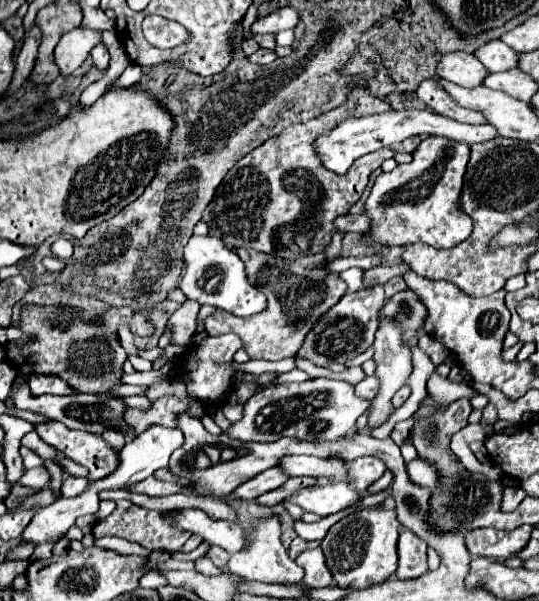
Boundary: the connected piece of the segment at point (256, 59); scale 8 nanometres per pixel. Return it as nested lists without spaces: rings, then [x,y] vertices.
[[[258,48],[252,56],[248,56],[248,60],[252,62],[252,64],[270,64],[270,62],[274,62],[278,56],[272,52],[272,50],[264,50],[264,48]]]

